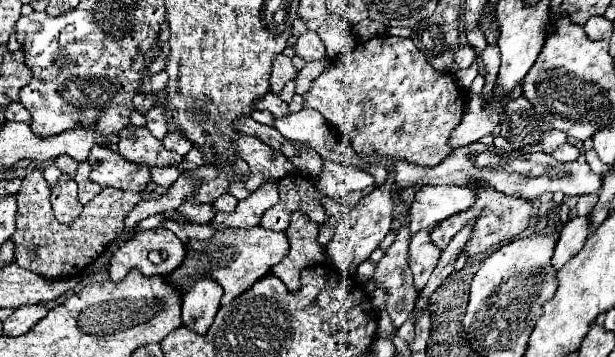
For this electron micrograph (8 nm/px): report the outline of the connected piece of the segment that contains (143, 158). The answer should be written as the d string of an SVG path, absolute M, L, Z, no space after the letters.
M128 125L120 133L120 141L116 145L118 153L138 165L138 167L178 167L180 155L164 149L162 141L158 141L146 127Z

